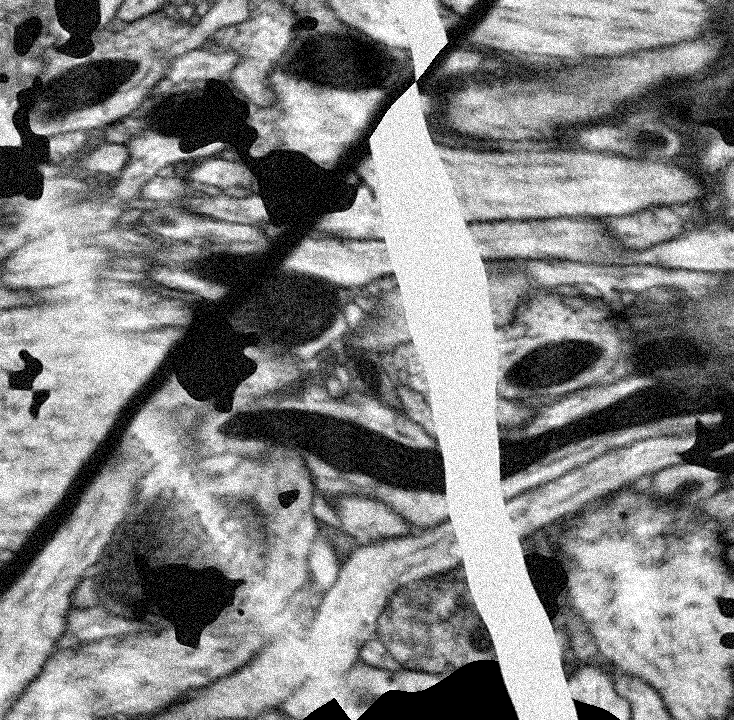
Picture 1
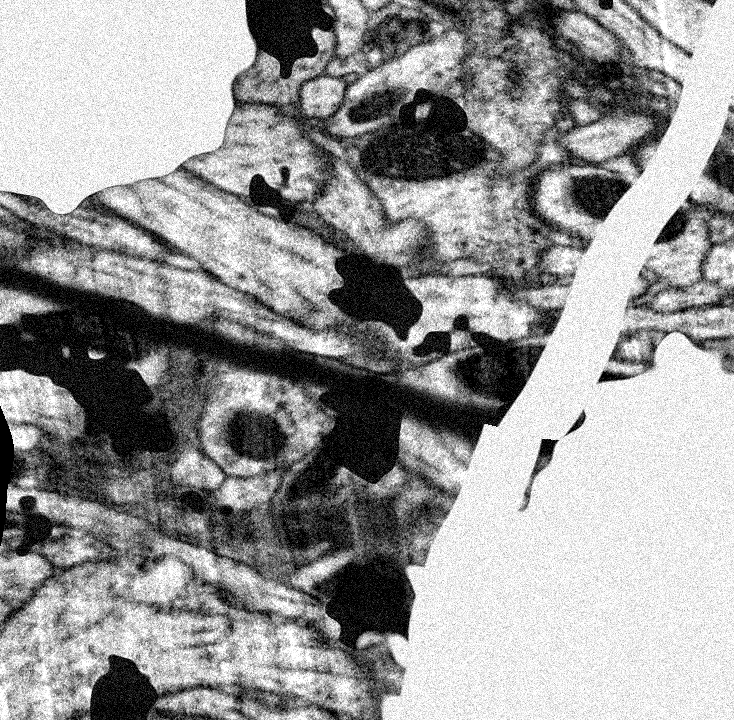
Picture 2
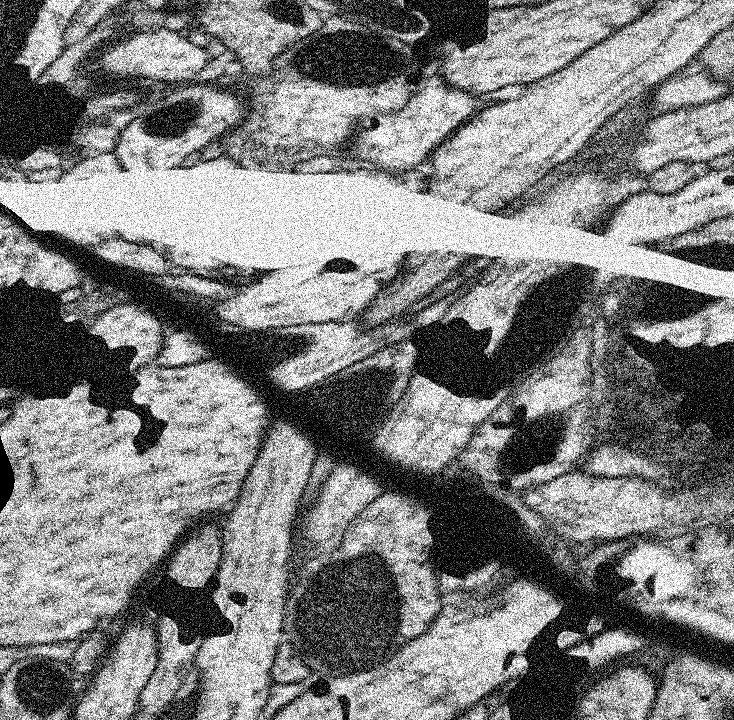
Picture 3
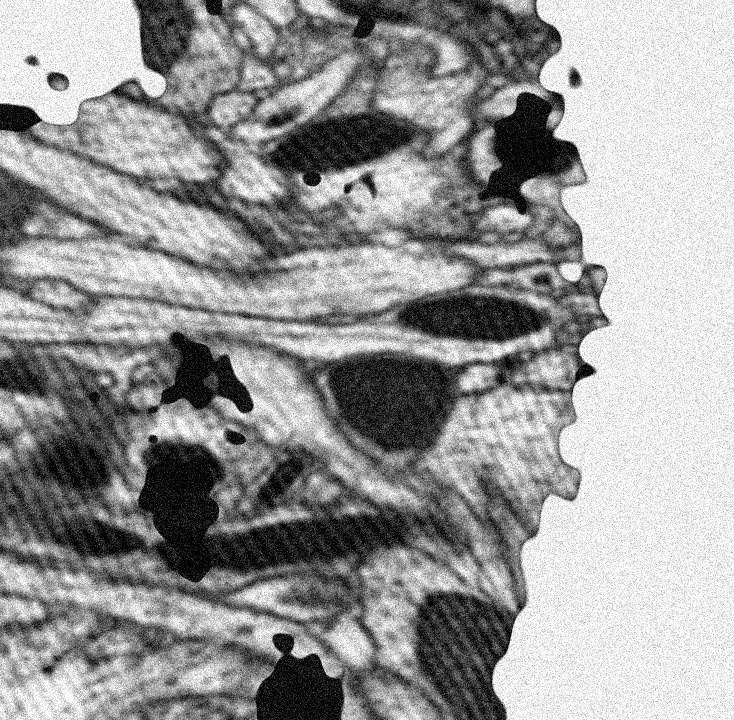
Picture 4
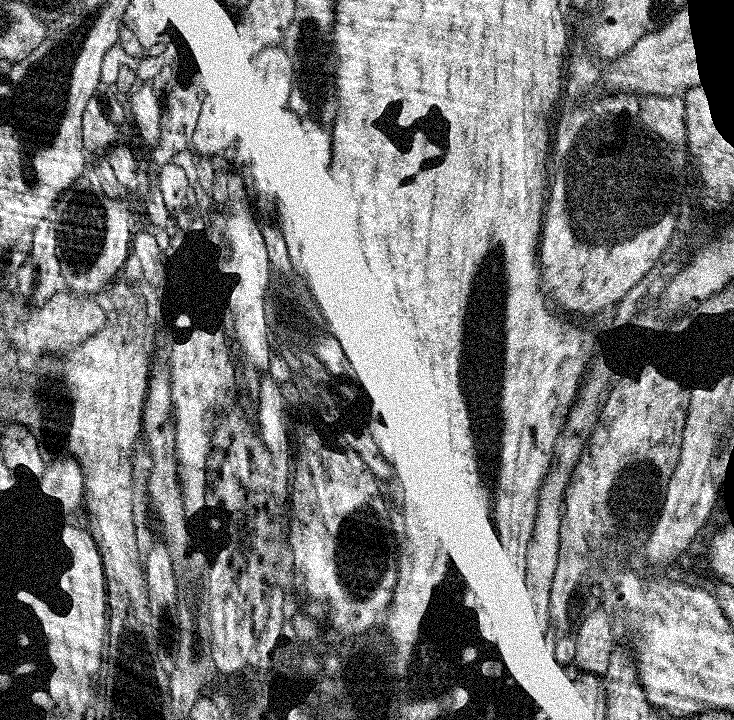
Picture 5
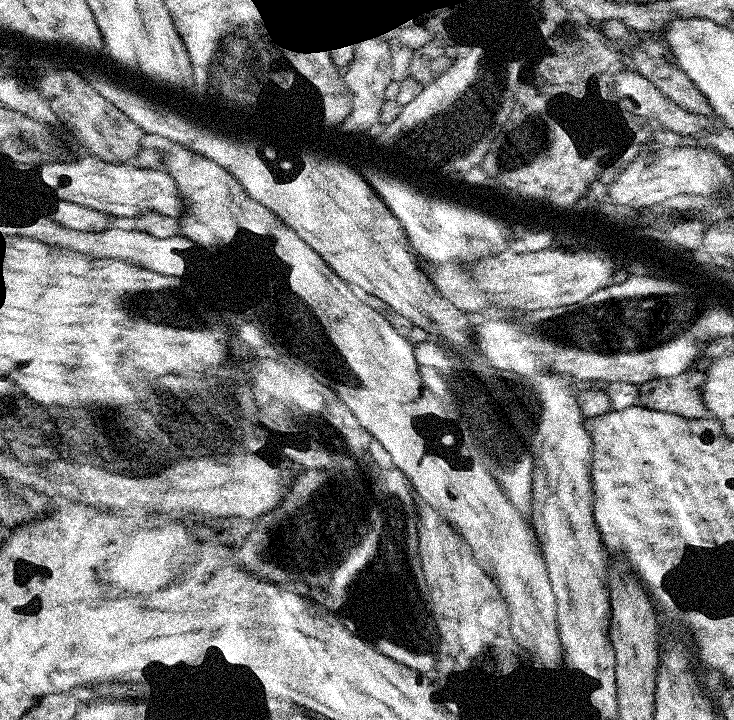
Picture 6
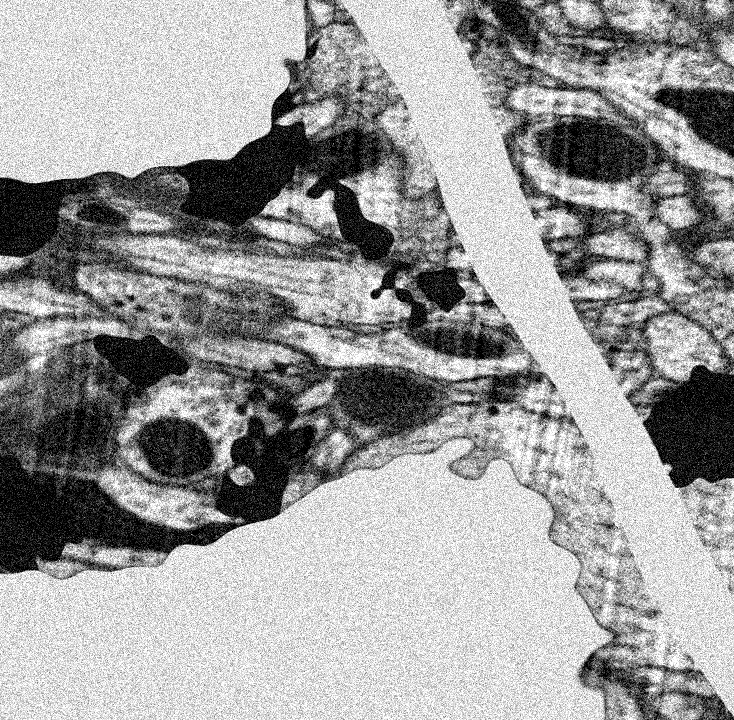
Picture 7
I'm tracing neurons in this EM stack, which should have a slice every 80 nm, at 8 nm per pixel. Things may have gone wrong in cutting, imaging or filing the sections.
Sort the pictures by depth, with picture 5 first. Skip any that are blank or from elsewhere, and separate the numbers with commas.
5, 7, 1, 4, 2, 3, 6

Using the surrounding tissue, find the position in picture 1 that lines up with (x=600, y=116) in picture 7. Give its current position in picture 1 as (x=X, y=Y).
(x=185, y=80)

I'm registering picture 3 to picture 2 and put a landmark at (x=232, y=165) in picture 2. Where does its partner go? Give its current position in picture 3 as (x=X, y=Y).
(x=559, y=48)

